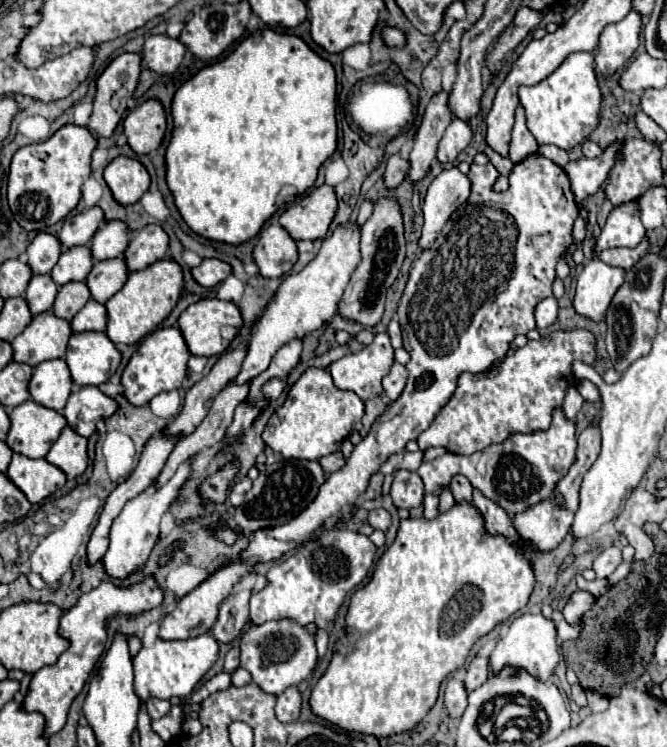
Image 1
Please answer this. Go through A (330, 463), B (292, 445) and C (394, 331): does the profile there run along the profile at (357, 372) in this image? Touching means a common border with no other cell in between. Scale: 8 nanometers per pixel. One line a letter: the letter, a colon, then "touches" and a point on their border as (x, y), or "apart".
A: apart
B: touches (343, 389)
C: touches (390, 341)

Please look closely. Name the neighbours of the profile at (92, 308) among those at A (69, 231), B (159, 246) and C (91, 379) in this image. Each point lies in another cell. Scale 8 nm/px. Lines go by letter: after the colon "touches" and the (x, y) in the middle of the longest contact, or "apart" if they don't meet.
A: apart
B: apart
C: touches (89, 330)

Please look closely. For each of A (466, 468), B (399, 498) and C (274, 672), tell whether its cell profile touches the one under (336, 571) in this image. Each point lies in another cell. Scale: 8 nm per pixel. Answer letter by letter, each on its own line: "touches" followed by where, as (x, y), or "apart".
A: apart
B: apart
C: touches (287, 618)

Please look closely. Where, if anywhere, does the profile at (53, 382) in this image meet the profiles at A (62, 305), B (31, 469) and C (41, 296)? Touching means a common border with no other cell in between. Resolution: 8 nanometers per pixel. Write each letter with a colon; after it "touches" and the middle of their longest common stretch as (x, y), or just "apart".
A: apart
B: apart
C: apart

